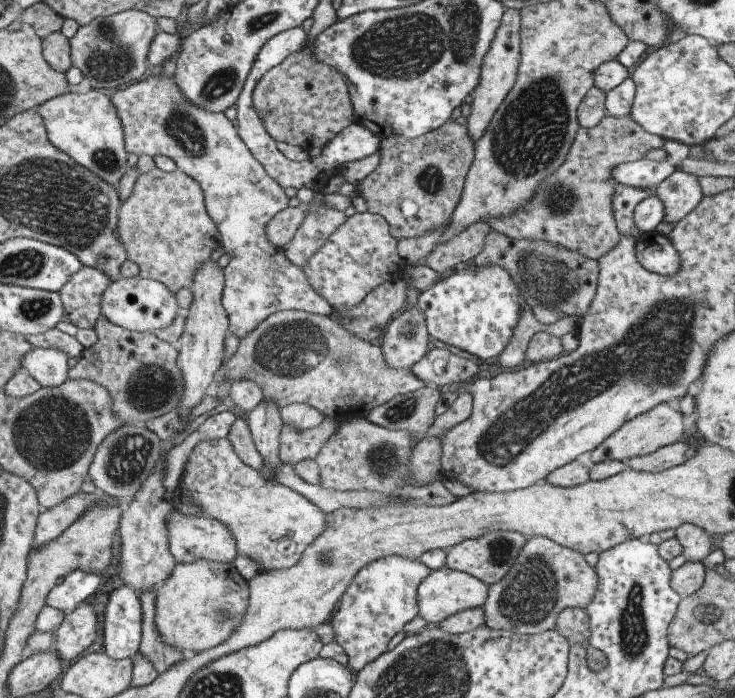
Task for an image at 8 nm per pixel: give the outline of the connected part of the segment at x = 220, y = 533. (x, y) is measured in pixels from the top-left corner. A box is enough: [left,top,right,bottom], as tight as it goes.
[166,507,237,563]

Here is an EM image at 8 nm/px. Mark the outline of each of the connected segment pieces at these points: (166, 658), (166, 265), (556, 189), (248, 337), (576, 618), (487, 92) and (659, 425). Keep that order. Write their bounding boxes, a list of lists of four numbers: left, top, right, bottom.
[[138,588,182,674],[116,167,220,294],[483,115,664,261],[220,309,425,420],[554,608,590,646],[466,9,520,142],[590,403,684,463]]

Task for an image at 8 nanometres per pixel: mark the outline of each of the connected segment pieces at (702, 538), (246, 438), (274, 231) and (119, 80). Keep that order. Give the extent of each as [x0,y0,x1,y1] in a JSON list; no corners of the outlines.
[[674,523,715,561],[226,415,264,471],[264,207,304,249],[68,9,157,89]]

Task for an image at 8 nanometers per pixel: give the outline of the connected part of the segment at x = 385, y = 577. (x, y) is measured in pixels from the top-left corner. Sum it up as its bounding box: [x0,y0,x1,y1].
[328,555,430,674]

